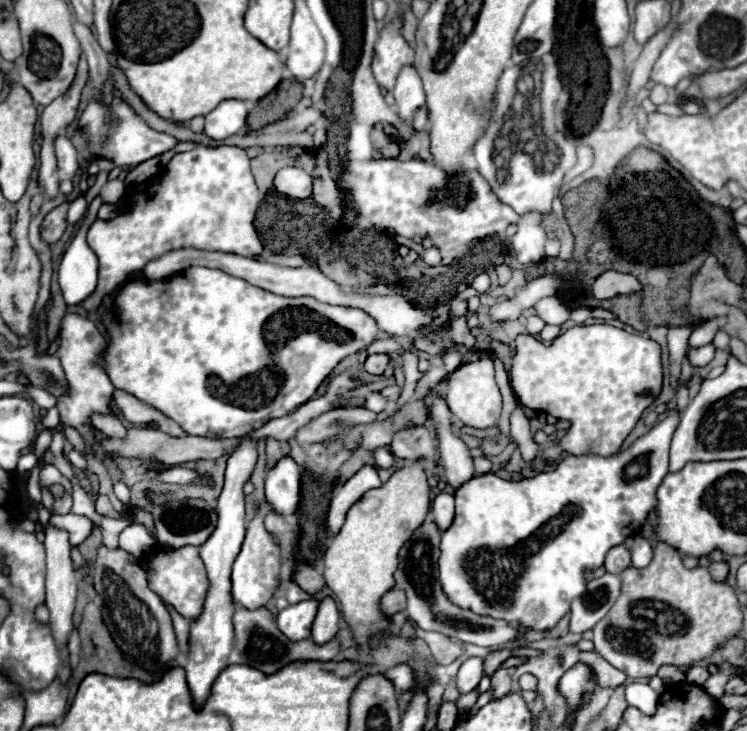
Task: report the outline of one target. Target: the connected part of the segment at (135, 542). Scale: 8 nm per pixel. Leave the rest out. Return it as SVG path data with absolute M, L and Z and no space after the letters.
M131 524L121 532L119 544L125 552L141 558L145 552L149 552L153 548L153 544L157 544L157 540L147 532L147 528L143 524Z

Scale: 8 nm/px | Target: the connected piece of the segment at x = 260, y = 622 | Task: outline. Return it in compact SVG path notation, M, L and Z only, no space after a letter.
M235 608L233 624L235 624L235 648L237 648L237 652L241 652L243 664L249 664L249 666L253 666L265 674L273 674L273 672L281 670L283 666L287 666L295 660L327 662L327 660L337 658L337 654L341 652L341 642L337 638L323 644L323 646L315 646L311 638L301 640L297 644L289 644L289 640L285 640L285 636L281 636L281 632L277 632L275 618L265 608L257 608L253 612L249 612L245 608Z

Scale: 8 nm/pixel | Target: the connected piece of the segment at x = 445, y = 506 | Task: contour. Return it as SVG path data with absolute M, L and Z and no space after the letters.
M449 492L437 494L437 498L433 500L433 520L437 520L437 524L441 524L441 530L449 528L449 524L453 522L453 512L455 512L453 494L449 494Z

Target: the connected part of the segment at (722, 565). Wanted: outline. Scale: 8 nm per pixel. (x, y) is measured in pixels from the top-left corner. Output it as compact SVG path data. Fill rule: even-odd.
M713 562L713 564L709 566L709 572L711 572L713 580L717 580L717 582L725 582L727 572L729 572L729 566L727 566L727 562Z

